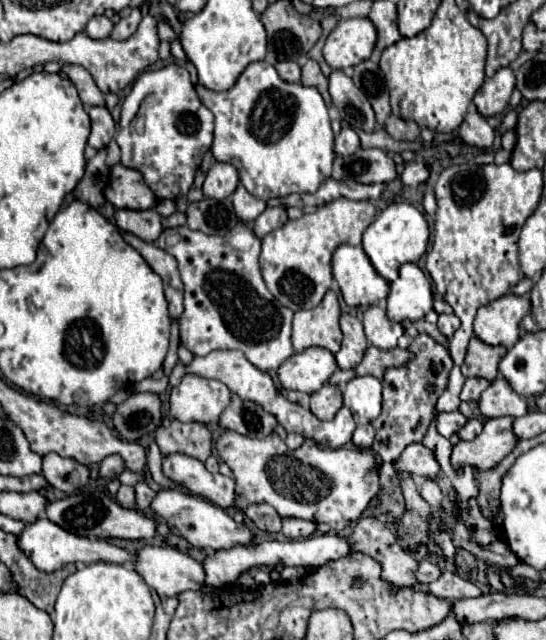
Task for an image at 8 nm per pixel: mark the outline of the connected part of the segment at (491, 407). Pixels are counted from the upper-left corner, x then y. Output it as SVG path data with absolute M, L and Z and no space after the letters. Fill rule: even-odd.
M497 378L479 398L479 408L485 418L495 416L523 416L527 412L527 400L515 394L505 378Z

